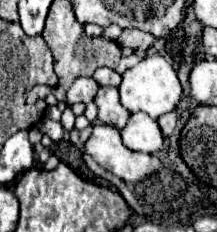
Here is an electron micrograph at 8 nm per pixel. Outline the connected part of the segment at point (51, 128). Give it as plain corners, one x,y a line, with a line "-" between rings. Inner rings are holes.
44,117
38,127
40,127
40,131
42,131
44,135
48,135
52,141
60,141
62,137
66,137
66,131
64,131
64,127
62,127
60,121
52,121
52,119

